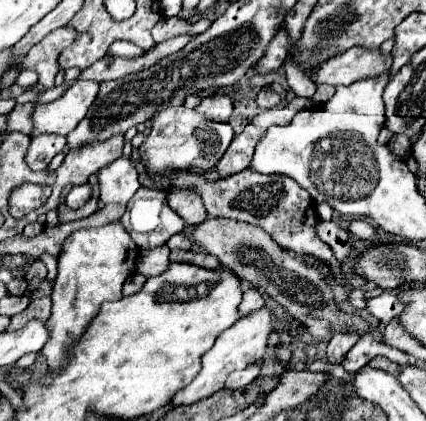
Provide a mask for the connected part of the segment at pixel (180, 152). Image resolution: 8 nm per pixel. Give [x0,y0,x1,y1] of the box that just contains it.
[139,104,235,172]

